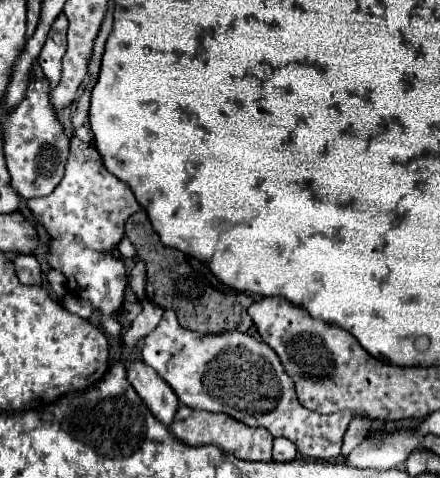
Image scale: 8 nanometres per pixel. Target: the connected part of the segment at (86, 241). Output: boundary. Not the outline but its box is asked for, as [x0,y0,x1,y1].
[29,138,139,338]

